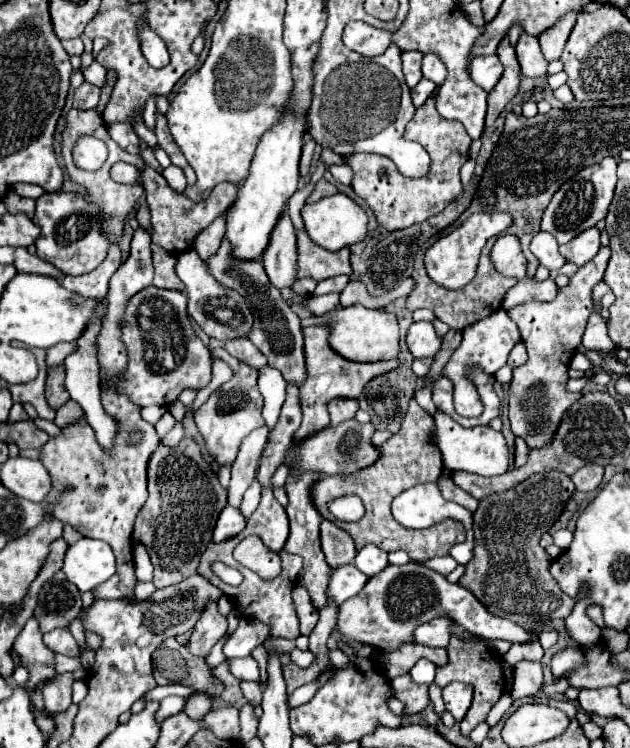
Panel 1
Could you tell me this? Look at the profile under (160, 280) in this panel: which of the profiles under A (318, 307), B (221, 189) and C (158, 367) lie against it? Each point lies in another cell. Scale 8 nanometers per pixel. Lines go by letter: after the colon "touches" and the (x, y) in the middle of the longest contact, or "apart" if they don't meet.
A: apart
B: touches (163, 249)
C: touches (167, 289)

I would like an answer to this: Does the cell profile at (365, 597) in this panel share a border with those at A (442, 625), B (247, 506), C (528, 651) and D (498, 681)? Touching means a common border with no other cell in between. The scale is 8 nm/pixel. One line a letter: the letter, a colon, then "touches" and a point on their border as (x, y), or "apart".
A: touches (430, 621)
B: apart
C: touches (524, 643)
D: touches (480, 638)

